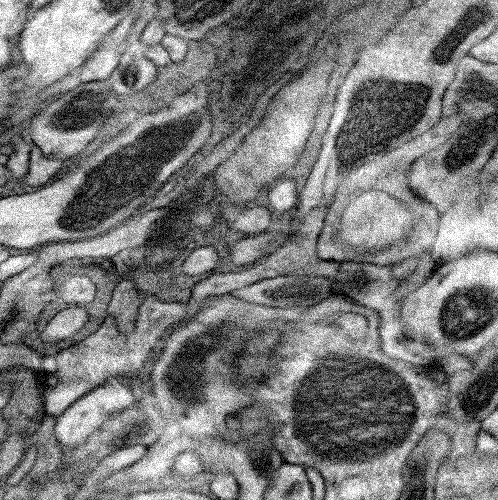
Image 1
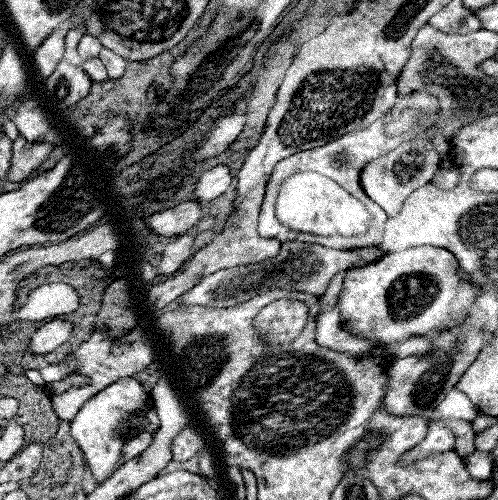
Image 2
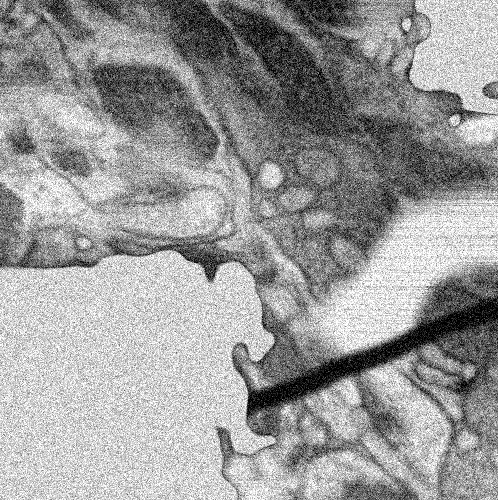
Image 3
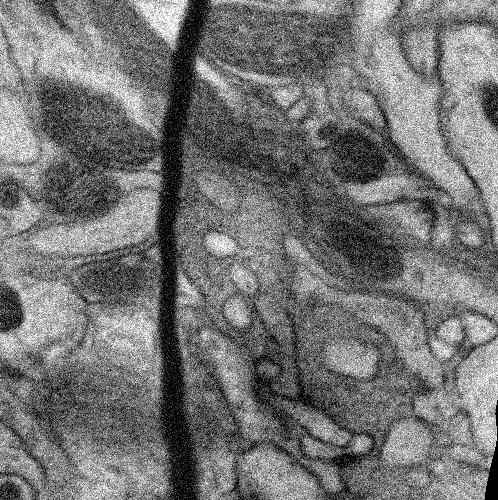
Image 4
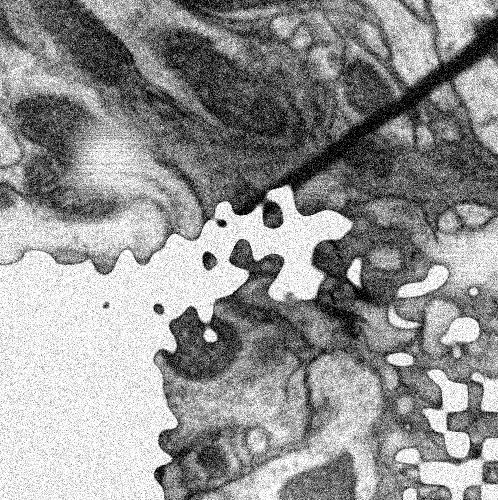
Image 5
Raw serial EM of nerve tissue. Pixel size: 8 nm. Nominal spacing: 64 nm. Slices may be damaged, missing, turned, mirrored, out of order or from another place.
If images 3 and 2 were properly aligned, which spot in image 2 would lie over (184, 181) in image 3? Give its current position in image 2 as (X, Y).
(317, 163)

